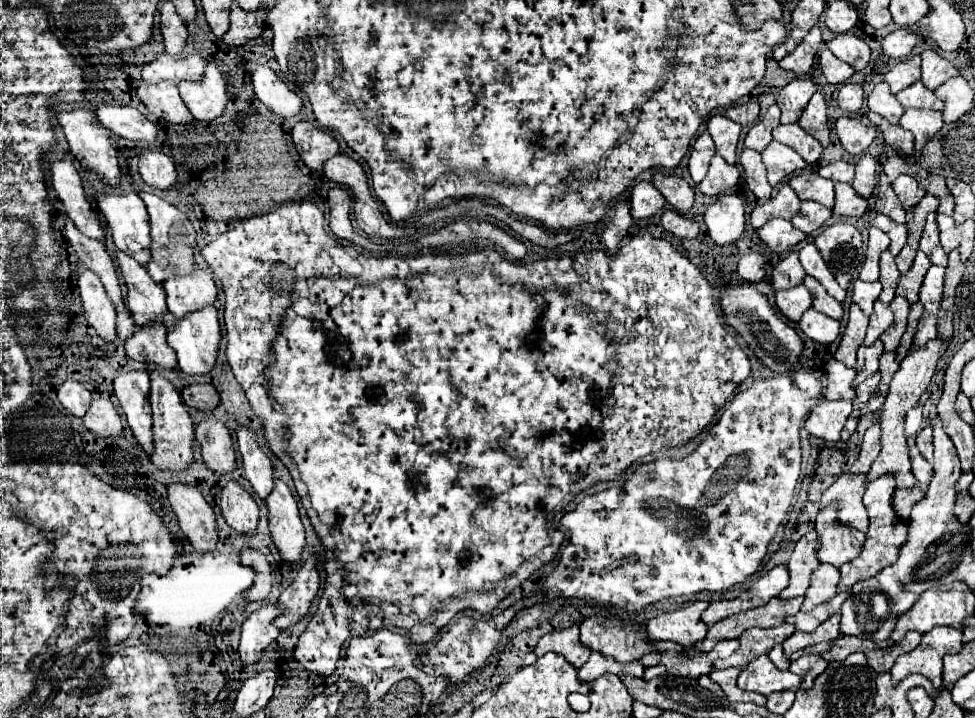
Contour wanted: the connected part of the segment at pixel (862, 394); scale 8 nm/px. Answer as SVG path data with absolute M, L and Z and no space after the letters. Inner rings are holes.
M877 372L873 378L867 378L865 382L861 382L861 384L855 388L855 392L857 392L857 398L855 398L855 402L859 402L859 404L865 404L865 400L869 400L869 396L875 392L875 388L877 388L879 380L881 380L881 374Z

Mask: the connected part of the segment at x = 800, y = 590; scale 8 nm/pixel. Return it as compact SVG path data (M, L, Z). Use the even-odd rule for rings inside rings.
M815 530L807 532L805 536L801 536L795 544L795 550L791 554L789 560L789 586L779 594L779 598L789 600L795 596L803 596L805 590L809 588L809 578L813 574L813 570L819 566L817 560L817 548L819 548L819 536Z

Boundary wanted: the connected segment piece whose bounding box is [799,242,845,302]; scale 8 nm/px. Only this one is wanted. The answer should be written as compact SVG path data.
M809 242L809 244L805 244L805 246L801 248L799 260L801 260L805 272L807 272L809 276L817 278L817 280L823 284L823 288L825 288L837 302L843 302L843 300L845 300L845 290L835 282L833 274L829 272L827 264L823 262L823 258L821 258L821 254L819 254L819 250L817 250L817 246L815 246L813 242Z

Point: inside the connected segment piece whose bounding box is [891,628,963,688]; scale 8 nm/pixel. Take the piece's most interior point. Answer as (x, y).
(926, 659)

